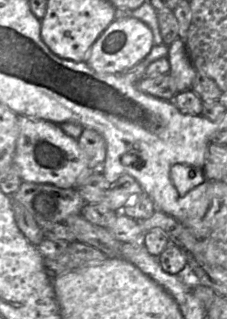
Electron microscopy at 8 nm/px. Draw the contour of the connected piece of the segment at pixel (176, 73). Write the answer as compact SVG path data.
M176 39L168 46L167 59L170 64L170 75L176 85L176 92L183 92L191 89L196 74L188 56L185 43L182 39Z

